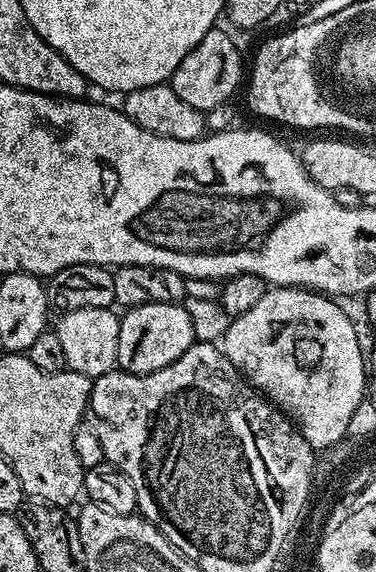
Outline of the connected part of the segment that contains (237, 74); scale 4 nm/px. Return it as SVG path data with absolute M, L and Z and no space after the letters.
M219 26L211 28L209 34L205 34L205 38L201 38L201 42L197 42L197 46L193 46L189 54L185 54L181 66L177 66L169 81L177 98L189 102L189 106L204 114L219 103L230 101L238 88L240 91L241 81L245 76L245 60L243 64L238 46L231 41L230 34L221 29Z

